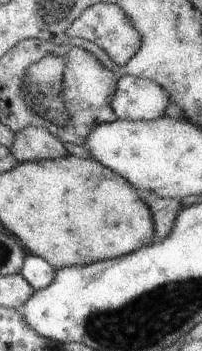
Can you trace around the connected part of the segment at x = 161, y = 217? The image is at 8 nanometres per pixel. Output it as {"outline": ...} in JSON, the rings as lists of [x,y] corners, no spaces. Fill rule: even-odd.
{"outline":[[[148,190],[139,193],[153,217],[153,238],[156,243],[161,242],[170,235],[174,220],[182,210],[180,200],[177,197],[158,197],[153,191]]]}

